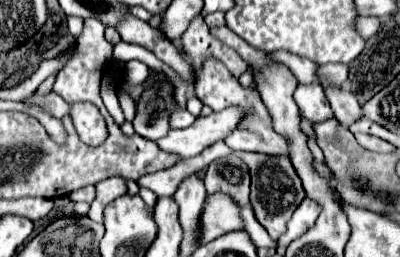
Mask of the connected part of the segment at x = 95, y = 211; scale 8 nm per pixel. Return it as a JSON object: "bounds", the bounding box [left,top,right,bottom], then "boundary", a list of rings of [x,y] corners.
{"bounds":[88,177,126,221],"boundary":[[[110,177],[110,179],[104,179],[104,181],[96,183],[94,187],[96,187],[96,197],[92,201],[92,207],[90,207],[90,213],[88,215],[94,221],[102,221],[104,205],[108,205],[116,197],[120,197],[120,193],[126,191],[126,185],[124,185],[124,181],[120,177]]]}

